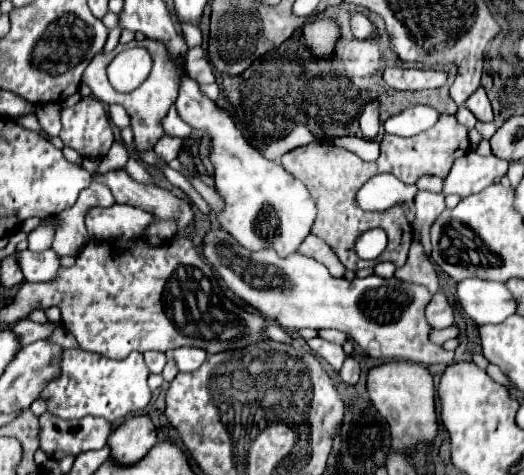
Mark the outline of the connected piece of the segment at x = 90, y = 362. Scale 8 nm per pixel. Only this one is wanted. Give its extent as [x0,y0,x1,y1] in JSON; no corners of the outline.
[40,348,152,422]

